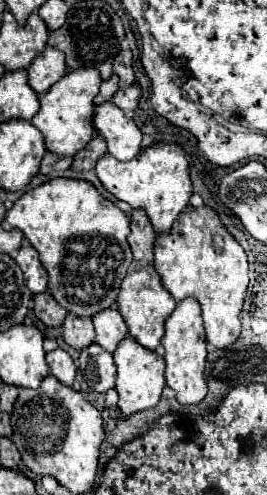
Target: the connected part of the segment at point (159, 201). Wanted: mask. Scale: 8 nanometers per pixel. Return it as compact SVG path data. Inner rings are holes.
M152 144L130 162L120 162L112 154L104 154L96 164L96 176L108 192L132 208L144 208L156 232L168 232L192 196L192 180L188 158L178 144Z

